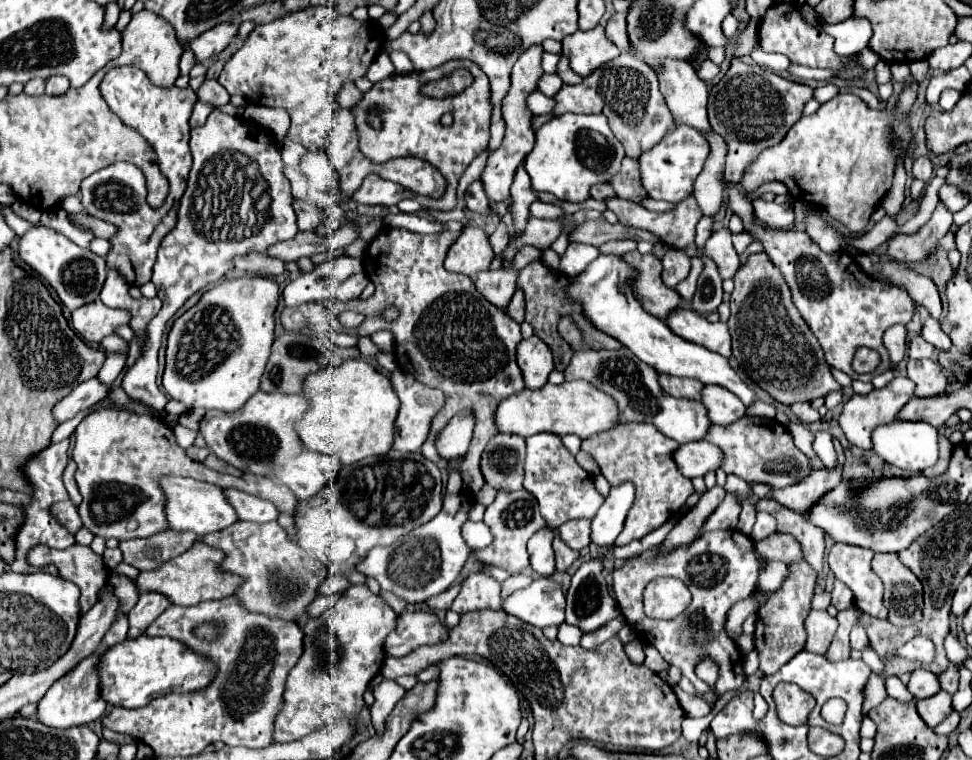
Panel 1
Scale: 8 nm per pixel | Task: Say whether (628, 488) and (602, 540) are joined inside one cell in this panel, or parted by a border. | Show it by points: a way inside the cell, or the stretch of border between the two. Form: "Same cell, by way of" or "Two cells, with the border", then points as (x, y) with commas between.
Same cell, by way of (615, 514)

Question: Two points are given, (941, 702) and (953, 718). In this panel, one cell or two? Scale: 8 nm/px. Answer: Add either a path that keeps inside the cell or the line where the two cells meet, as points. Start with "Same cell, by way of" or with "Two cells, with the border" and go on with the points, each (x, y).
Two cells, with the border (934, 730), (948, 715), (950, 715), (950, 713), (953, 710)

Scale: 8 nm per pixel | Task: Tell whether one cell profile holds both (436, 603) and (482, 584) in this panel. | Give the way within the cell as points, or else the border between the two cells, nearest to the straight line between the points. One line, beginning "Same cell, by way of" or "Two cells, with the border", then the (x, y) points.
Two cells, with the border (450, 609), (450, 605), (452, 605), (454, 599), (456, 599), (456, 595), (460, 593), (462, 581)

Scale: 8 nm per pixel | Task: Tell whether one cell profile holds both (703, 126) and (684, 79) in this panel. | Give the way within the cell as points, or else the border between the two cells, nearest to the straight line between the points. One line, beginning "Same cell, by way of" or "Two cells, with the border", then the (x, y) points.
Same cell, by way of (688, 103)

